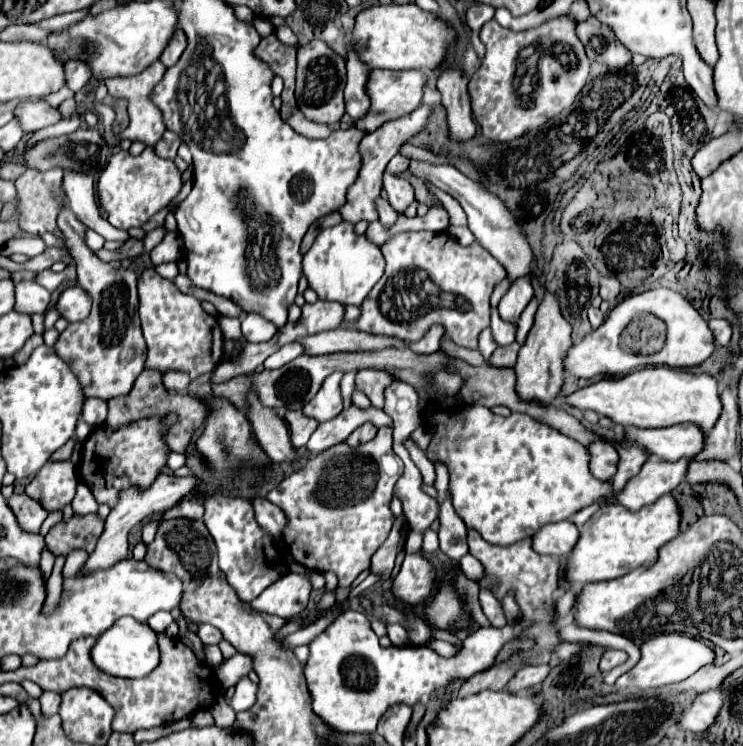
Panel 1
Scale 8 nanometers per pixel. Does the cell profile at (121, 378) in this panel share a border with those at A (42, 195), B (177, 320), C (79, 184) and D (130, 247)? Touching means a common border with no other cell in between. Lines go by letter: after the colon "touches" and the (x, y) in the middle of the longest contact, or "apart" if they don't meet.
A: touches (56, 216)
B: touches (140, 322)
C: touches (76, 215)
D: touches (101, 258)

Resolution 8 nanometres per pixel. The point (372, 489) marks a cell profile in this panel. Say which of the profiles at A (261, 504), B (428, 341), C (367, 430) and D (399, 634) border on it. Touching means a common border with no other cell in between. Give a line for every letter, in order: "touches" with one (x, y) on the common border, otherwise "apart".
A: touches (283, 513)
B: apart
C: touches (361, 444)
D: apart

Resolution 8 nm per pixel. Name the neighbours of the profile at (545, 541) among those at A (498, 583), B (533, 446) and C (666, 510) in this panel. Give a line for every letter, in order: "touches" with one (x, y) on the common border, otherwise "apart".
A: touches (540, 553)
B: touches (550, 523)
C: touches (576, 543)

